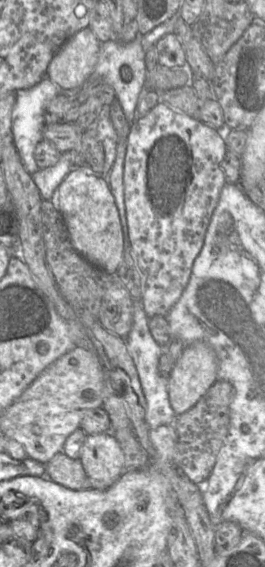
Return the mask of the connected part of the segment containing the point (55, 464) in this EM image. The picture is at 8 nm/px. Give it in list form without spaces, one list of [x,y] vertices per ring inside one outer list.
[[[60,452],[45,465],[45,476],[51,481],[72,490],[91,489],[80,459],[72,459]]]

